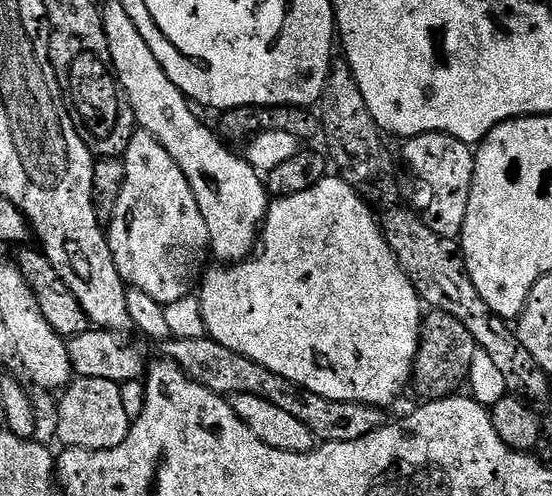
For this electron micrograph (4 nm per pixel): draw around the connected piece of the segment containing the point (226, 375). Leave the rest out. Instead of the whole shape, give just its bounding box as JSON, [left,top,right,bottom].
[164,336,388,443]

